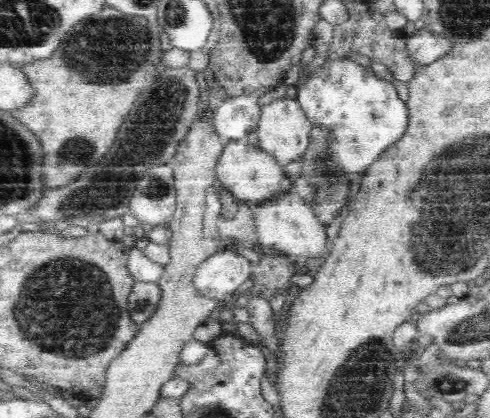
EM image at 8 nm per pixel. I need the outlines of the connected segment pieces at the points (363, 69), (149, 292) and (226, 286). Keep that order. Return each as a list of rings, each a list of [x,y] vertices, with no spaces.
[[[350,57],[328,58],[298,86],[296,103],[300,113],[312,123],[312,130],[324,137],[326,148],[313,160],[315,172],[332,174],[340,184],[364,178],[364,172],[406,134],[411,114],[394,84],[378,78],[372,67],[361,66]]]
[[[135,281],[129,294],[128,310],[138,323],[149,321],[159,309],[163,300],[163,290],[157,282]]]
[[[222,247],[216,250],[214,254],[210,254],[208,258],[204,258],[200,262],[194,272],[192,272],[192,285],[196,287],[196,291],[207,299],[217,300],[219,303],[232,296],[238,286],[249,280],[251,273],[251,262],[246,257],[239,255],[236,250],[230,247]]]

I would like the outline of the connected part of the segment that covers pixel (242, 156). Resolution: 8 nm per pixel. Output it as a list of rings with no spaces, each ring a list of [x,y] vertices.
[[[246,139],[230,141],[224,145],[222,154],[215,166],[215,174],[218,177],[217,183],[222,184],[236,200],[256,206],[286,197],[288,193],[292,192],[295,181],[286,174],[284,164],[280,164],[269,152],[250,145]]]

